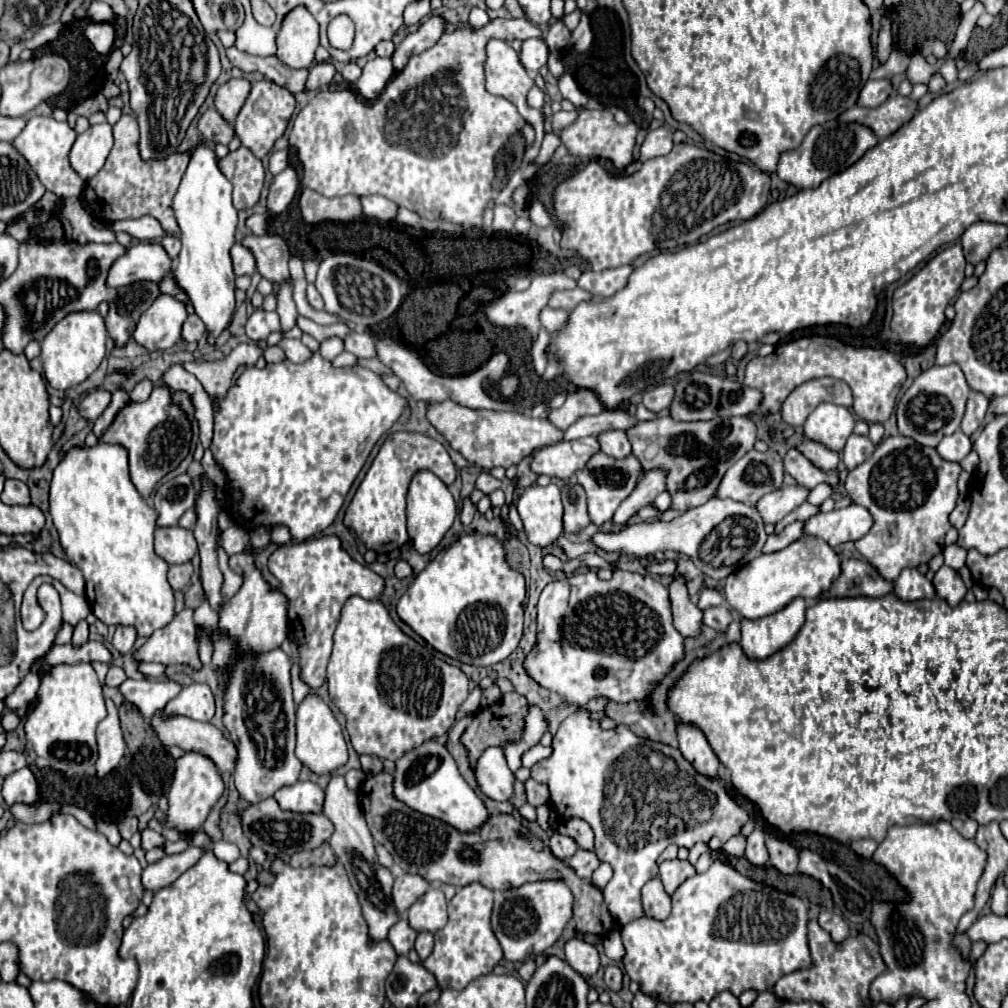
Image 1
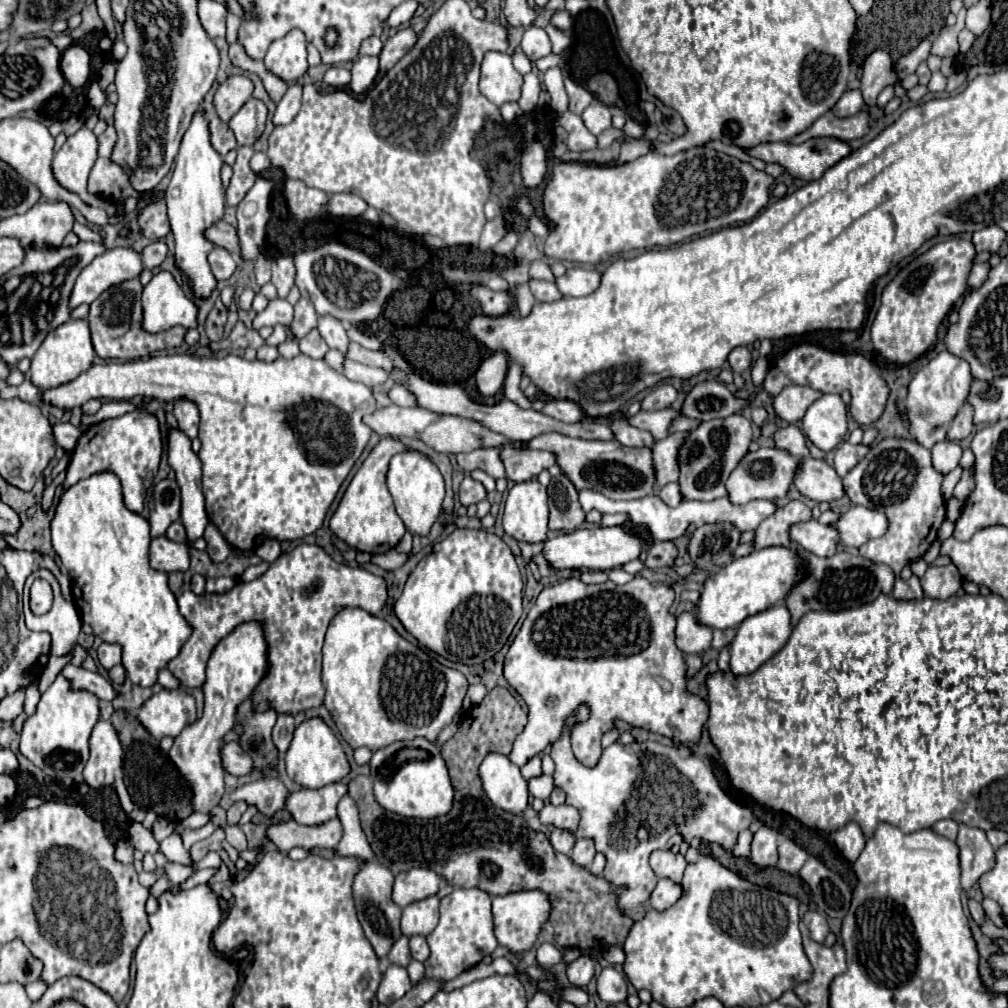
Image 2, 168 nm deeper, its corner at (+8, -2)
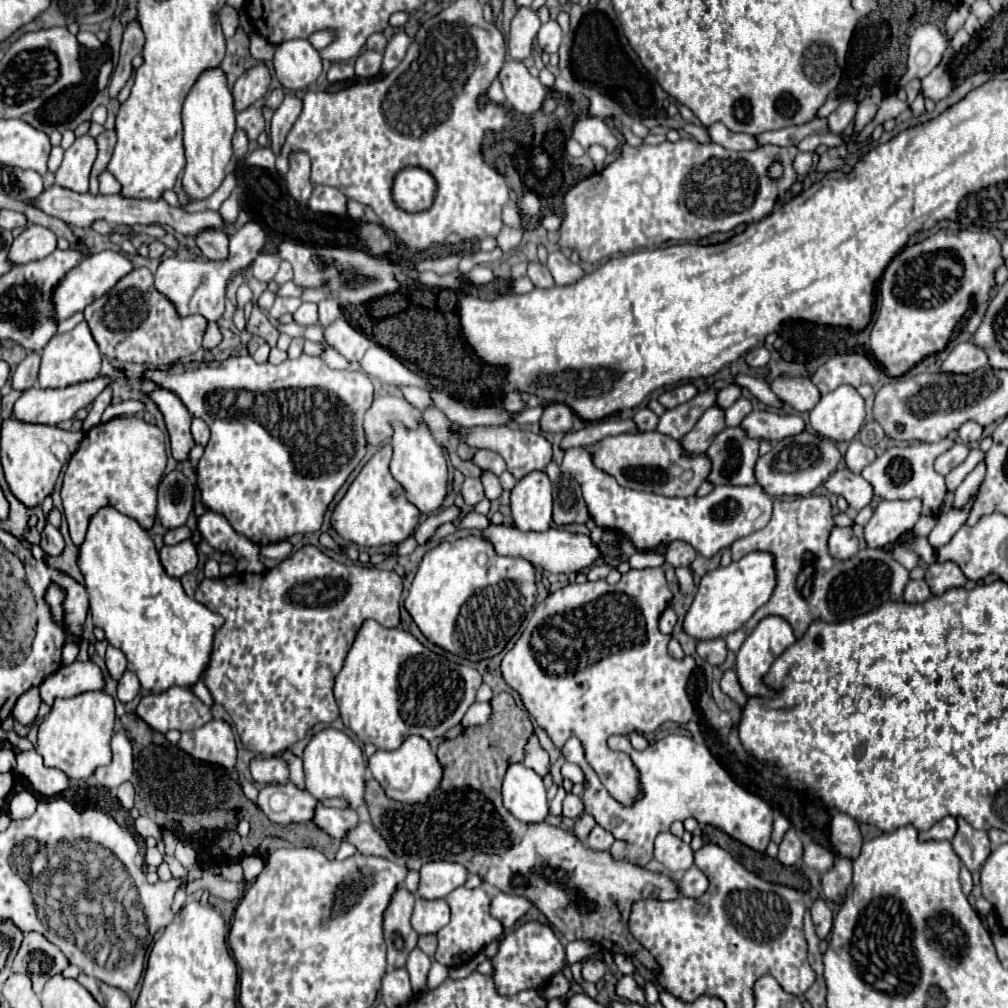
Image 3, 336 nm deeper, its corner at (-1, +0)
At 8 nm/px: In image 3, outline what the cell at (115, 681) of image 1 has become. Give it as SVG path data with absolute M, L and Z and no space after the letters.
M127 670L127 672L121 676L121 680L119 680L119 686L117 686L117 698L119 698L121 702L131 702L131 700L137 696L139 688L141 688L139 678L137 678L131 670Z

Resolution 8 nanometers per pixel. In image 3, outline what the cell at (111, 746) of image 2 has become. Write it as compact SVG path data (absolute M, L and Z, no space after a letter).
M125 732L113 736L111 750L113 750L113 762L109 766L95 770L95 778L109 790L117 788L119 784L127 782L133 776L133 752Z

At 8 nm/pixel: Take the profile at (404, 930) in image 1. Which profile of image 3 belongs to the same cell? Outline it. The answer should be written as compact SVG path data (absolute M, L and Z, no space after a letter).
M415 948L411 954L409 954L409 960L407 960L407 972L411 976L411 986L413 986L413 992L415 994L423 994L427 990L427 972L431 968L431 958L421 952L419 948Z

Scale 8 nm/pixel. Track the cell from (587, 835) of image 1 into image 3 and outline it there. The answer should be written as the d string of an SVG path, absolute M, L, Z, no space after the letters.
M567 794L567 798L563 800L563 816L567 818L577 818L583 814L583 802L579 796L575 794Z

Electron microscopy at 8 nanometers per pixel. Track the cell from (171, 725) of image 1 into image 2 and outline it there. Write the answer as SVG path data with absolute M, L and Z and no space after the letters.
M226 742L220 746L220 758L222 758L222 766L226 772L234 774L234 776L244 776L252 772L252 760L248 754L242 752L238 742Z

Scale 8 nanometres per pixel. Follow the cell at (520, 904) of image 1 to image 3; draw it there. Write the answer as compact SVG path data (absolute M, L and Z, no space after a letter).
M499 892L497 896L493 896L489 912L495 920L501 922L503 928L513 928L515 922L531 908L531 902L521 898L521 896L513 896L513 894L505 894Z

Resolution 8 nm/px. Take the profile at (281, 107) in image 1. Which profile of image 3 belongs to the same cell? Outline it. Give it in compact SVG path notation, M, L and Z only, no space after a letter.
M249 106L247 110L237 114L237 128L247 134L249 140L255 140L265 130L265 120L259 108Z

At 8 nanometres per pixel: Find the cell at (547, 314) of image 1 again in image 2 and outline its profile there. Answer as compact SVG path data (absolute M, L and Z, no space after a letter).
M520 284L518 286L518 296L516 296L516 308L518 308L518 314L520 316L528 316L532 312L532 308L536 306L536 300L528 288L528 284Z

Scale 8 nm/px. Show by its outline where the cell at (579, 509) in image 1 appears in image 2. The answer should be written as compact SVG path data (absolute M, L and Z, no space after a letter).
M560 472L552 474L548 484L548 504L550 504L550 530L572 532L582 526L584 510L578 502L578 492L570 480L564 480Z

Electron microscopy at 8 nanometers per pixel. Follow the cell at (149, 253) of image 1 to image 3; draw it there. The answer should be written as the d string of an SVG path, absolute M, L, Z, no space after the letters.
M105 250L101 254L93 254L93 256L85 258L81 264L71 268L59 280L59 284L53 288L53 318L59 322L59 320L65 320L65 318L73 316L75 312L83 312L85 306L89 306L93 300L107 294L131 270L133 270L131 260L117 254L117 252L107 252Z

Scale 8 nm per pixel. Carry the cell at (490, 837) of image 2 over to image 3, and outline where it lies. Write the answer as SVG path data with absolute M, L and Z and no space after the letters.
M503 692L495 696L493 700L493 714L485 726L465 728L461 736L453 740L441 742L437 748L437 760L443 768L443 778L439 788L431 794L427 802L419 804L403 804L395 802L385 796L377 780L367 780L367 806L373 820L373 826L387 838L387 842L393 846L393 852L401 858L405 858L409 870L419 870L423 864L433 860L449 860L449 862L461 862L467 866L471 874L477 874L483 878L483 882L497 886L501 892L523 896L529 902L533 902L541 914L549 920L551 926L567 940L595 940L603 948L611 948L613 954L633 956L637 958L647 970L659 972L659 966L655 958L629 934L627 922L629 922L629 910L637 898L657 898L657 900L675 900L679 898L677 882L661 872L651 872L643 866L637 866L627 860L615 860L607 850L591 850L583 846L583 842L559 828L551 826L547 822L541 824L525 824L517 820L501 802L501 782L507 772L507 768L513 762L523 762L525 756L525 744L529 736L533 734L533 724L529 720L527 710L519 708L511 694Z

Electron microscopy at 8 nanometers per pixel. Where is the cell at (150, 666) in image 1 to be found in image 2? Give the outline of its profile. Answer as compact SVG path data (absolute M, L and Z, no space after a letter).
M162 668L160 672L158 672L158 684L162 686L162 688L178 688L180 686L180 682L170 674L170 670L166 670L166 668Z

